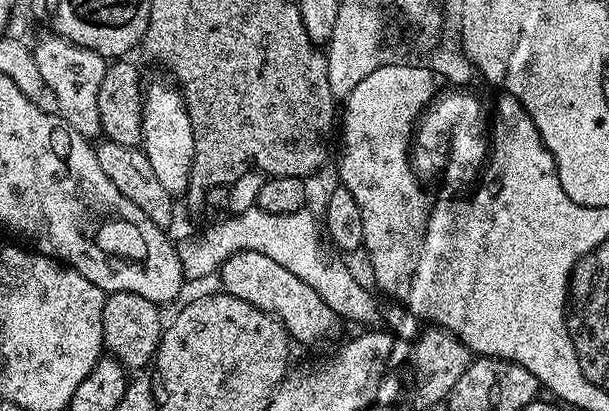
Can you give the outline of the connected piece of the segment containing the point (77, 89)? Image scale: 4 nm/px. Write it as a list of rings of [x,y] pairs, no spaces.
[[[44,34],[38,37],[37,43],[32,44],[33,56],[35,65],[39,65],[39,74],[43,77],[45,87],[51,89],[59,100],[57,114],[86,139],[96,140],[102,134],[99,119],[99,85],[103,85],[107,61],[99,53],[75,45],[62,35]]]

